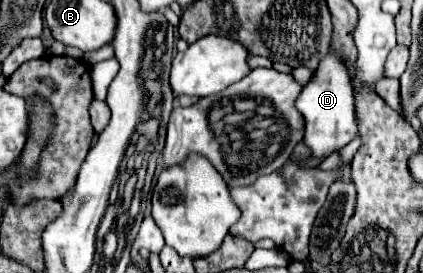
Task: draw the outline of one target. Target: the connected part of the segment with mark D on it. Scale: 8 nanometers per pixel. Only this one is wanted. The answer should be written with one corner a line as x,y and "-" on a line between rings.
328,52
328,56
318,64
312,82
304,86
300,98
296,100
296,108
306,118
304,144
308,146
312,158
326,158
356,138
358,130
354,118
352,82
346,64
342,64
342,58
336,52

